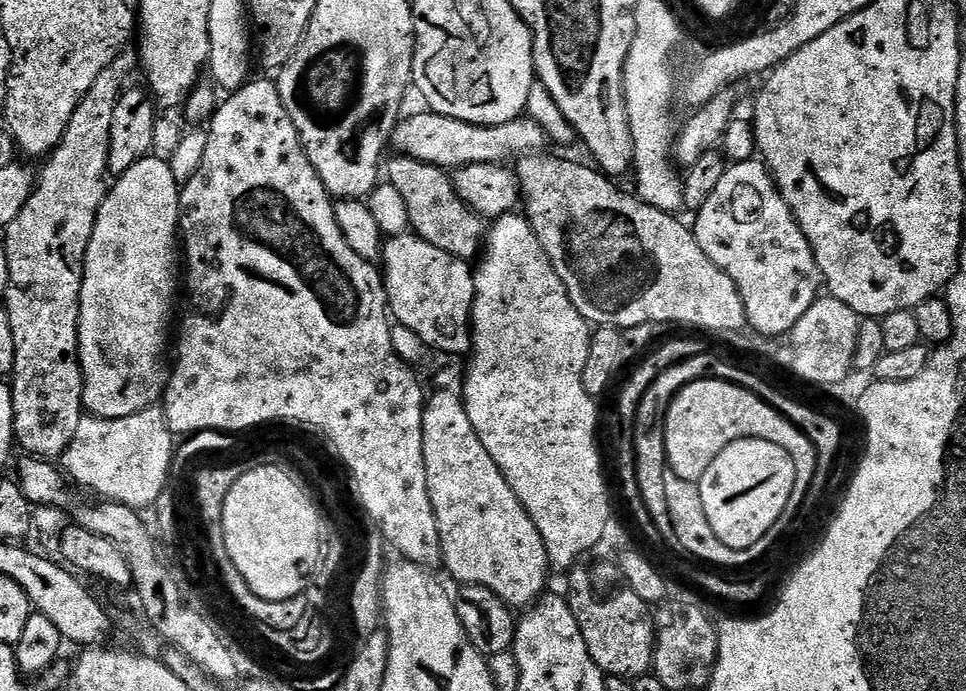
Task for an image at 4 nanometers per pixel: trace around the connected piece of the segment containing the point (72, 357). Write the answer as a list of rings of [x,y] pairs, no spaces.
[[[125,50],[120,53],[118,58],[114,58],[114,62],[110,62],[110,66],[106,66],[106,70],[102,70],[102,74],[98,74],[94,86],[90,86],[90,90],[86,90],[86,98],[82,98],[82,102],[78,102],[78,106],[66,126],[66,134],[62,134],[62,142],[47,157],[46,163],[48,165],[41,172],[38,172],[38,179],[35,181],[30,198],[26,202],[26,206],[22,206],[22,214],[18,214],[18,218],[14,218],[14,222],[6,225],[5,232],[8,233],[2,236],[2,243],[6,246],[6,258],[8,259],[8,292],[2,300],[8,309],[10,330],[14,330],[14,370],[10,377],[12,397],[14,398],[14,430],[16,431],[16,444],[19,447],[24,447],[23,451],[29,456],[39,456],[41,458],[63,457],[64,452],[70,446],[70,442],[74,442],[74,434],[78,434],[80,421],[85,419],[86,416],[84,371],[80,368],[80,291],[84,281],[84,259],[86,258],[88,243],[94,234],[96,215],[110,187],[109,181],[106,182],[104,179],[109,179],[110,176],[108,155],[110,154],[110,122],[114,122],[114,106],[120,101],[121,94],[126,91],[126,85],[129,83],[127,80],[131,78],[132,71],[137,71],[137,68],[137,53],[132,50]]]

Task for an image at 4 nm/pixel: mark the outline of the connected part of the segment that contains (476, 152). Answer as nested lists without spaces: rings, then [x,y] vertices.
[[[431,110],[423,111],[414,113],[409,120],[408,117],[401,119],[392,132],[391,147],[396,148],[395,151],[401,156],[409,156],[418,162],[433,164],[445,170],[455,170],[471,164],[512,162],[519,157],[539,153],[543,149],[540,147],[546,144],[542,126],[527,118],[502,122],[498,126],[482,126]]]

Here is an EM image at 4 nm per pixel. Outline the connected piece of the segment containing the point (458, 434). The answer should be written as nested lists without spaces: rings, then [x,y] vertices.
[[[448,390],[436,391],[440,392],[433,396],[431,393],[424,402],[422,454],[426,462],[426,486],[438,522],[442,568],[457,580],[457,585],[486,586],[486,590],[498,594],[498,598],[502,598],[502,602],[509,608],[527,609],[545,595],[544,583],[548,580],[548,572],[550,573],[542,534],[538,534],[538,526],[534,526],[522,502],[518,502],[502,469],[494,462],[494,458],[490,458],[490,454],[486,454],[482,438],[478,438],[474,426],[470,426],[463,399],[457,393],[455,396],[452,392],[444,392]]]

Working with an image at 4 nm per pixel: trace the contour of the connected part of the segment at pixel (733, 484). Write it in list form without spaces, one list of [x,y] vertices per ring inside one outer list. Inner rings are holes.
[[[739,440],[726,446],[726,450],[714,458],[710,470],[702,474],[699,483],[702,507],[706,509],[706,518],[714,534],[722,538],[727,548],[742,550],[754,546],[754,542],[782,518],[795,481],[790,454],[774,446],[774,442]]]

